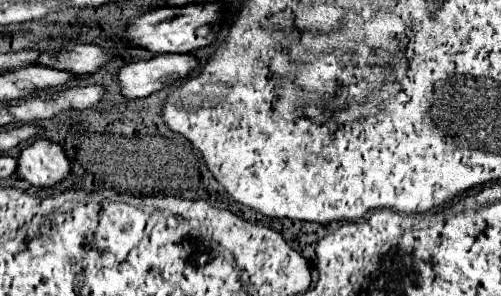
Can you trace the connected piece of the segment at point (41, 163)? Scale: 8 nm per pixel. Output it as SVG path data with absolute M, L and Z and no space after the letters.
M34 141L18 157L18 177L34 187L52 187L72 173L72 159L50 141Z

